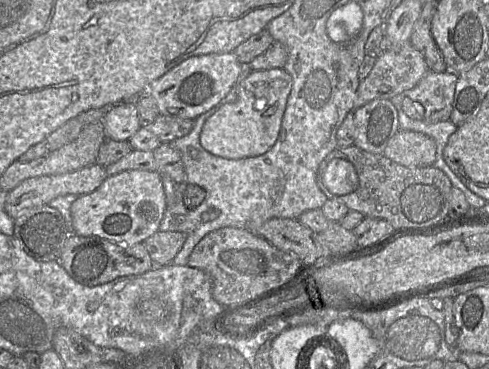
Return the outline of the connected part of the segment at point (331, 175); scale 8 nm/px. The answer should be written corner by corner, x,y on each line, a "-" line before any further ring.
333,159
322,173
323,185
333,196
345,196
354,192
359,184
355,167
345,159

